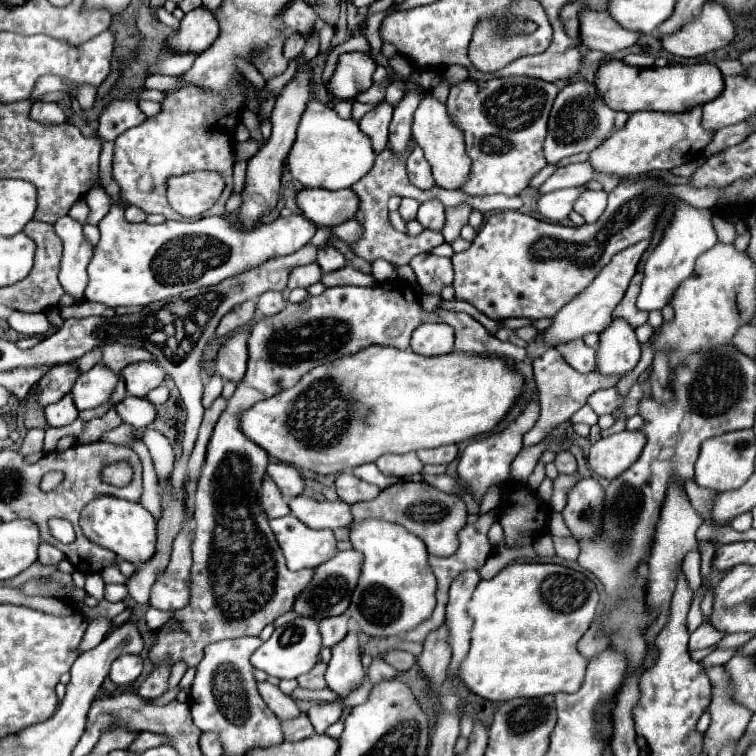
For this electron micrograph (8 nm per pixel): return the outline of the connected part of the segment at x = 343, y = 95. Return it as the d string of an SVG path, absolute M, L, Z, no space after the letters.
M344 52L338 56L336 70L326 82L326 90L340 100L352 100L372 86L376 62L364 52Z

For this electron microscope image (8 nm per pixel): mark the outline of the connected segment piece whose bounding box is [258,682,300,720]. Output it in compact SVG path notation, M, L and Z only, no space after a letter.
M258 682L258 692L260 696L264 698L264 702L268 704L268 708L280 718L280 720L288 720L288 718L294 718L300 714L296 702L286 696L284 692L280 692L278 686L272 686L268 682Z

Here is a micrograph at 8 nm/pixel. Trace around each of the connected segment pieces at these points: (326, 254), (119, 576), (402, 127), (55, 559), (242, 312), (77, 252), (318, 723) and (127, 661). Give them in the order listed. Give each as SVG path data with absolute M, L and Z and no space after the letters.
M326 244L320 252L318 252L318 264L320 268L328 274L328 272L334 272L334 270L340 270L346 266L346 260L342 256L342 252L338 252L334 246Z
M116 562L116 564L110 564L108 568L104 568L104 570L100 572L100 576L104 578L104 582L106 582L106 584L110 584L110 582L124 584L124 582L126 582L126 576L118 570L118 562Z
M406 92L406 96L394 108L388 146L398 154L406 148L408 140L412 138L412 114L418 108L418 104L420 104L420 96L416 92Z
M40 542L38 560L40 560L42 564L58 564L62 558L64 558L64 554L62 554L58 548L54 548L54 546L48 544L48 542Z
M246 300L244 304L232 308L232 312L228 312L224 316L224 320L220 320L220 326L216 328L216 334L218 336L226 336L232 330L250 324L252 318L254 318L254 310L256 310L256 302L254 300Z
M62 216L60 220L56 220L54 228L64 242L64 256L62 256L58 280L66 294L70 294L76 302L82 302L84 288L88 284L86 266L92 258L92 246L82 234L82 224L72 220L70 216Z
M334 700L334 702L318 702L308 710L308 718L316 730L316 734L324 734L324 730L338 722L342 712L344 712L344 700Z
M124 654L120 656L120 660L114 660L110 668L110 680L122 686L136 682L140 674L142 674L142 658L138 654Z

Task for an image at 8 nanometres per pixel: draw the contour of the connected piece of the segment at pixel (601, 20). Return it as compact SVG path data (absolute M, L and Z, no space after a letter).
M582 10L578 14L578 20L580 20L580 40L584 40L584 46L590 50L614 54L618 50L632 46L640 38L638 32L622 28L606 12Z

